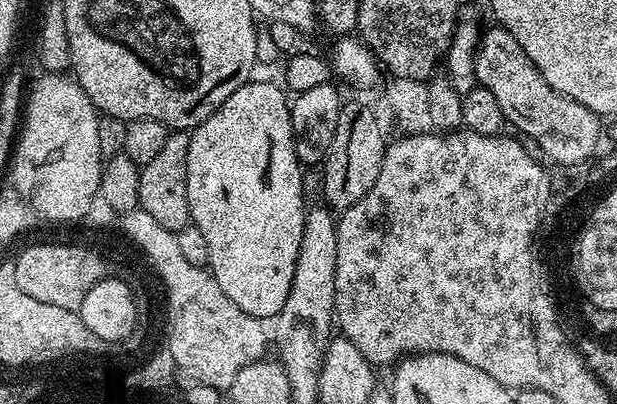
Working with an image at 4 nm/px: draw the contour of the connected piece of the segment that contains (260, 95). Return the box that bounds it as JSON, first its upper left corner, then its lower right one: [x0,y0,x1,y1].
[187,81,307,321]

